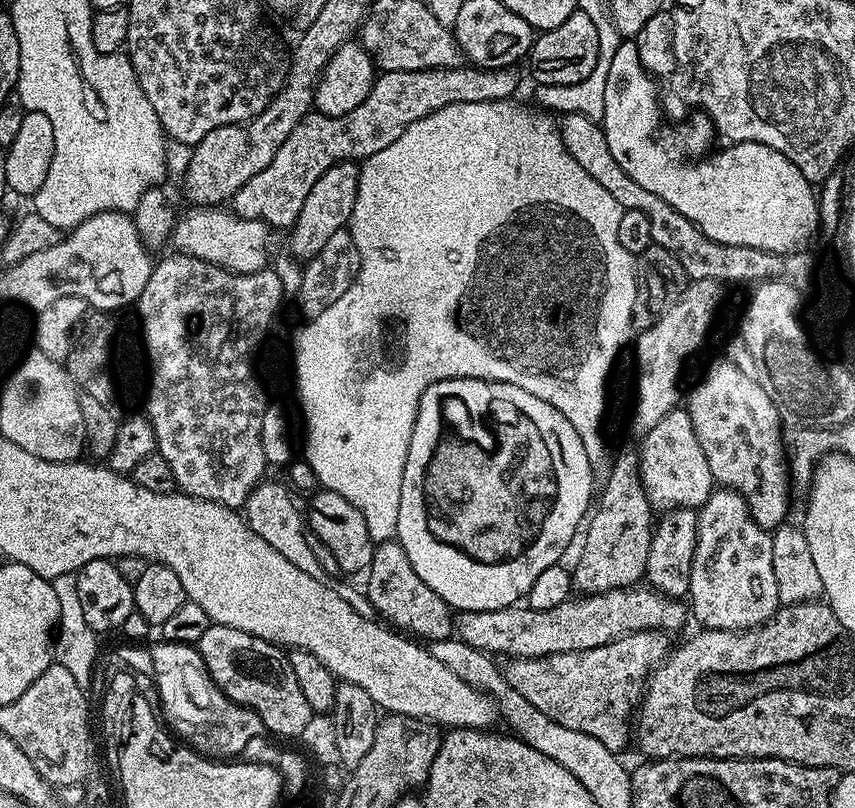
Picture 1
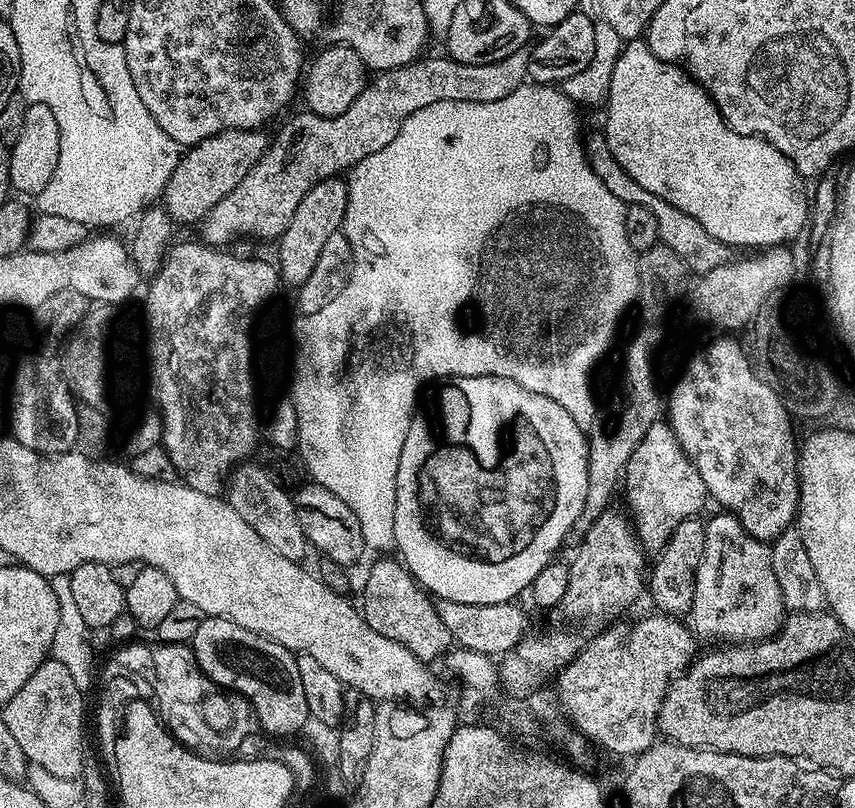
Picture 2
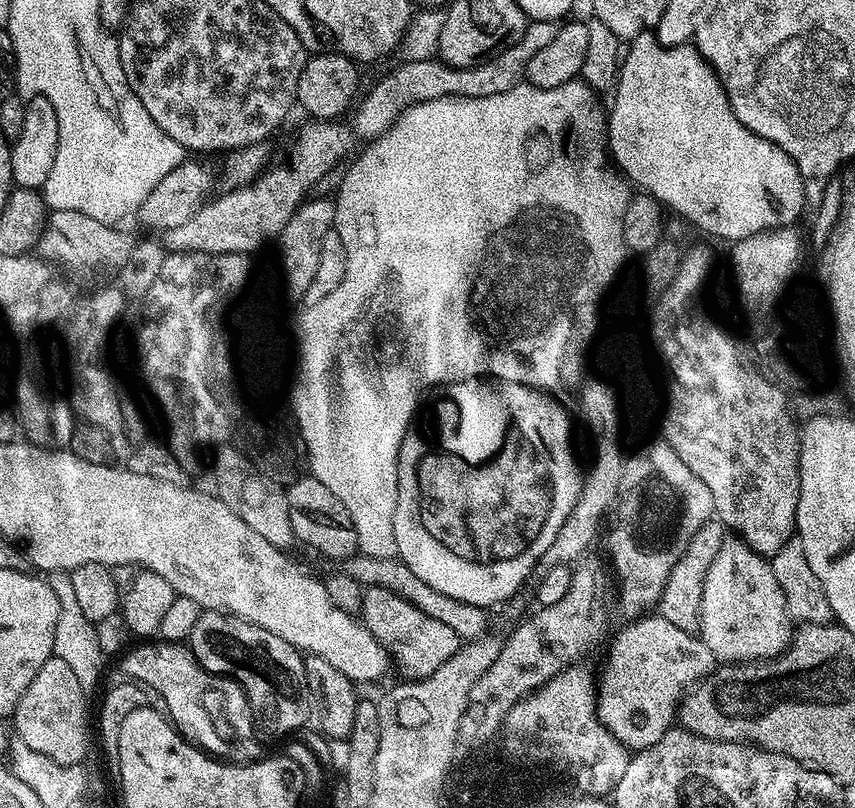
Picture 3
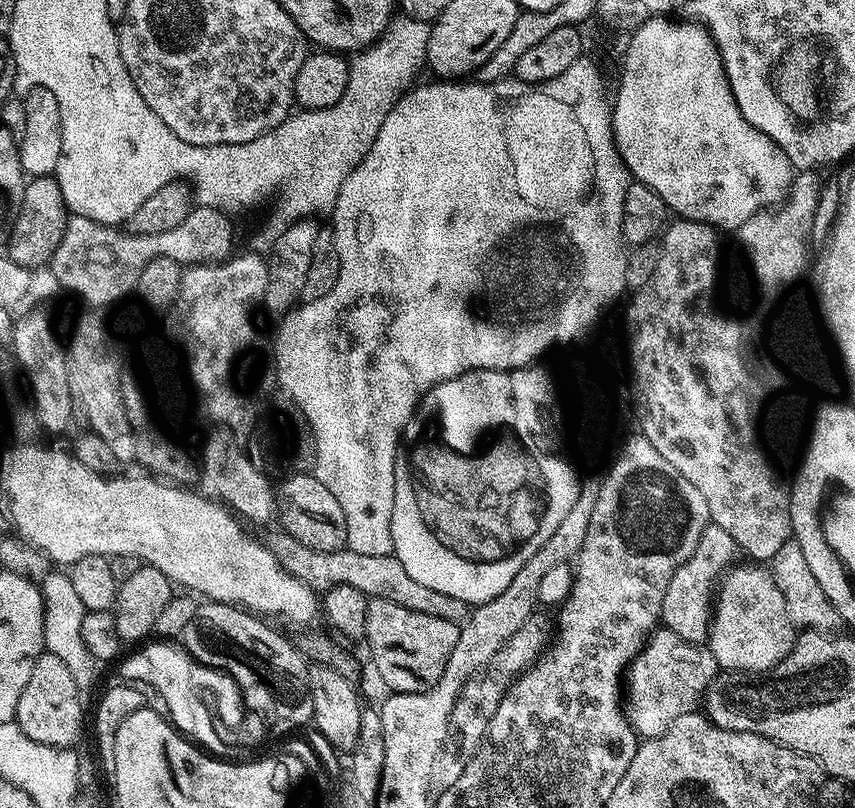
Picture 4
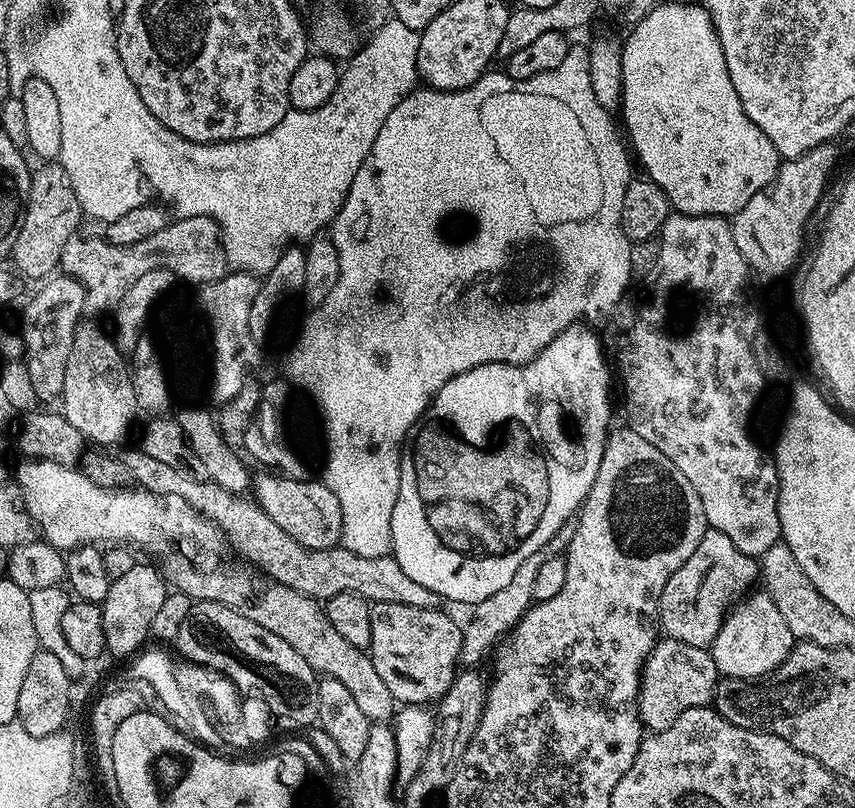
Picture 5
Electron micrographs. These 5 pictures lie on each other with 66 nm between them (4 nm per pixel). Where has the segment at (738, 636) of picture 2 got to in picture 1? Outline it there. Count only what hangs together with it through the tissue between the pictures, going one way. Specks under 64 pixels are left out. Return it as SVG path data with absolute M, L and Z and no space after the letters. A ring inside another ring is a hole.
M713 491L712 497L699 509L696 549L687 599L690 601L690 612L694 620L713 632L742 632L749 628L759 628L760 625L767 624L781 607L778 582L774 578L772 532L756 524L746 502L736 492Z

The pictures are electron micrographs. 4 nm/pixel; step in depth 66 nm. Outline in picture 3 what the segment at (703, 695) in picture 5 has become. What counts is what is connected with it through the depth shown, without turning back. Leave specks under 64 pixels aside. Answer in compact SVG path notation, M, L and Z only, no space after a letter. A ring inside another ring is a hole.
M644 614L628 624L613 638L604 673L599 673L596 716L620 744L639 750L654 746L673 727L686 693L713 671L717 659L699 635L678 630L658 614Z

